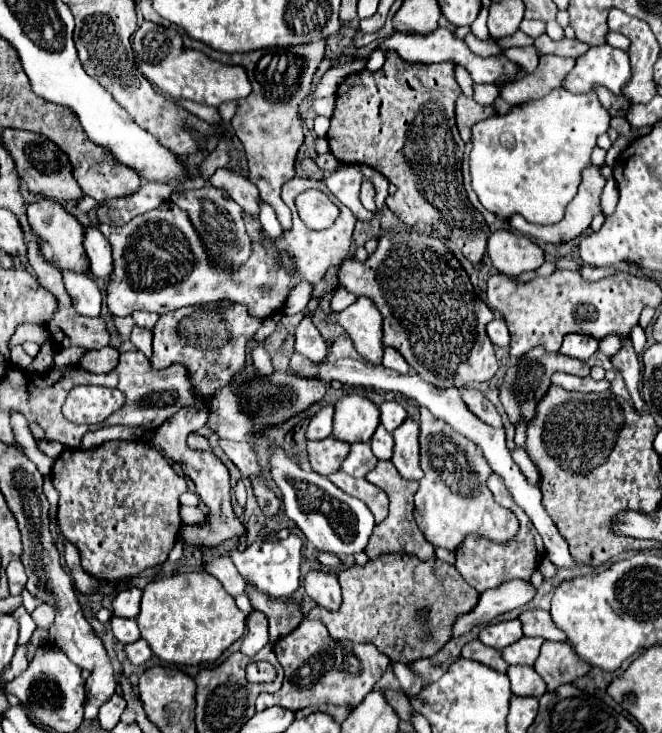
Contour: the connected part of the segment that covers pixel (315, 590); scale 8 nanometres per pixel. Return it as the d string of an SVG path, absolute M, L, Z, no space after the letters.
M310 571L304 577L304 587L308 597L312 597L320 607L328 611L338 611L342 605L340 597L340 585L338 577L332 573L320 573L320 571Z

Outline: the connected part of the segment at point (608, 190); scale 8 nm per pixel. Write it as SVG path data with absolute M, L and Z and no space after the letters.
M610 177L606 181L606 187L604 187L604 193L602 193L602 205L604 205L604 215L612 215L614 213L614 207L618 203L618 187L616 187L616 181Z

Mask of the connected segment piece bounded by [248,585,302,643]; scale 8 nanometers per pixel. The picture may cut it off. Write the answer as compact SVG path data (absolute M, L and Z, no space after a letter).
M248 585L248 597L252 601L252 607L266 613L270 619L270 639L276 643L280 637L294 631L302 621L302 611L298 605L280 603L270 599L268 595L260 595L252 585Z

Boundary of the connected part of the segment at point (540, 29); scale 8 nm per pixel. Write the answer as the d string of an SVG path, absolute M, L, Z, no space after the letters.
M524 19L522 23L520 23L520 31L524 31L524 33L528 33L530 37L540 37L542 33L544 33L544 23L540 23L540 21L528 21L528 19Z

